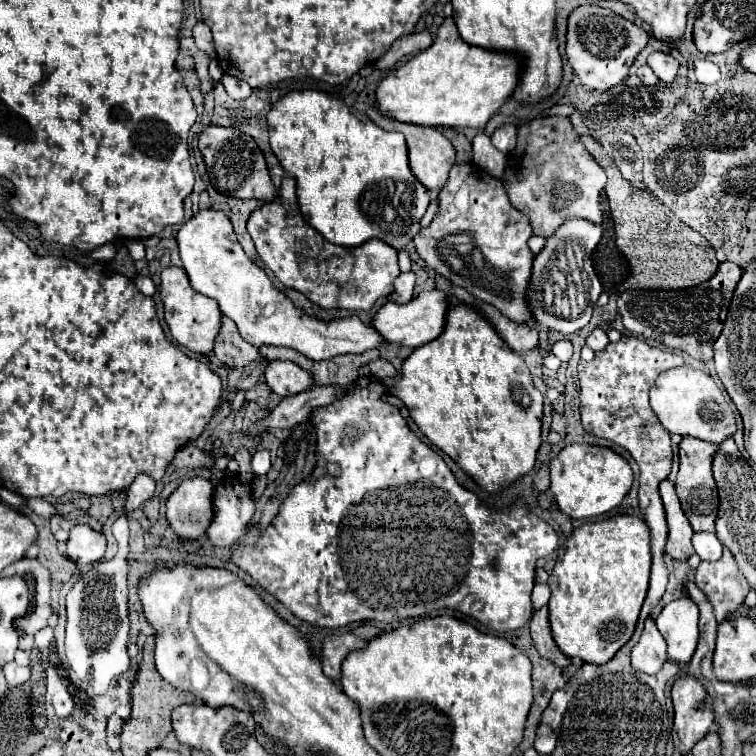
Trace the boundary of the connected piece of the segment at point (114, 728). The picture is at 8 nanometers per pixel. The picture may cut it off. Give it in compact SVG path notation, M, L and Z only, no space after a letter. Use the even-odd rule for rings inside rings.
M112 715L108 719L108 729L106 729L106 741L108 741L108 749L110 751L118 751L120 749L120 731L122 731L122 719Z

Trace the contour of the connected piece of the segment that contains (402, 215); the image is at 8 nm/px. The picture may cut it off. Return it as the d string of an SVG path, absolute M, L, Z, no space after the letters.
M314 89L282 95L266 121L272 153L296 179L302 217L330 243L356 247L376 237L402 249L412 241L430 195L410 173L404 135L380 129L358 109Z

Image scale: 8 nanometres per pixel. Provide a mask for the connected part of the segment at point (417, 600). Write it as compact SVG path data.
M360 379L358 387L352 395L348 395L348 397L344 397L344 399L340 399L340 401L336 401L328 407L314 409L312 419L318 419L316 421L316 435L318 435L316 469L314 469L310 479L298 483L290 491L290 497L284 499L278 515L274 517L274 521L270 523L270 527L264 533L258 534L254 527L248 528L246 526L254 515L254 499L250 495L251 485L244 485L238 475L226 475L222 479L218 491L214 493L214 497L216 497L214 507L216 509L214 509L212 523L208 527L210 541L218 547L234 547L232 559L242 571L246 571L252 579L256 579L260 587L264 587L282 605L286 605L298 619L312 623L312 625L318 625L318 627L332 629L332 627L344 627L348 623L366 621L366 619L374 619L374 621L382 621L382 623L394 623L394 621L408 619L408 617L418 619L426 613L434 613L434 611L440 611L440 609L458 609L458 611L474 617L482 625L498 631L498 633L508 633L508 631L516 631L516 629L524 627L534 613L532 603L530 603L530 593L532 593L532 587L534 587L536 561L550 555L558 547L558 535L556 535L554 527L548 525L546 521L542 521L540 517L536 517L528 509L524 499L520 499L520 497L504 513L504 511L492 511L468 489L454 487L454 473L444 463L444 459L438 453L434 453L426 447L424 447L424 453L416 455L416 449L422 447L422 441L410 431L410 427L406 425L406 419L400 415L400 411L396 407L380 401L380 395L382 395L382 387L378 383L374 383L370 379Z

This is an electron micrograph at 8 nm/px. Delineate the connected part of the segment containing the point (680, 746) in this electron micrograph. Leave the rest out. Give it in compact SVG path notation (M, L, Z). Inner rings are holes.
M682 675L672 685L672 703L674 703L674 729L672 739L680 753L690 753L690 749L700 741L710 727L714 725L712 699L706 689L692 675Z

